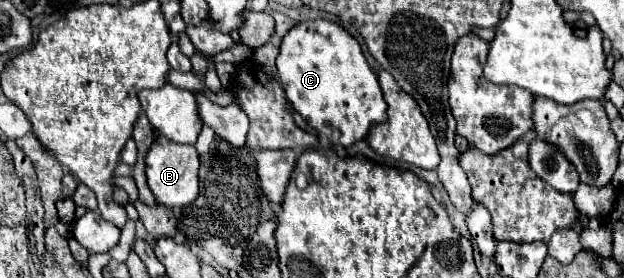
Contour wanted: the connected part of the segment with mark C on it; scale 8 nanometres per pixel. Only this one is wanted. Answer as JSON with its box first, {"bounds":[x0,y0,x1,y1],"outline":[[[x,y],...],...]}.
{"bounds":[276,19,386,147],"outline":[[[316,19],[294,25],[282,37],[276,67],[294,111],[320,135],[330,137],[332,131],[340,131],[344,147],[364,139],[372,123],[386,119],[386,103],[376,73],[366,63],[358,41],[336,23]]]}

